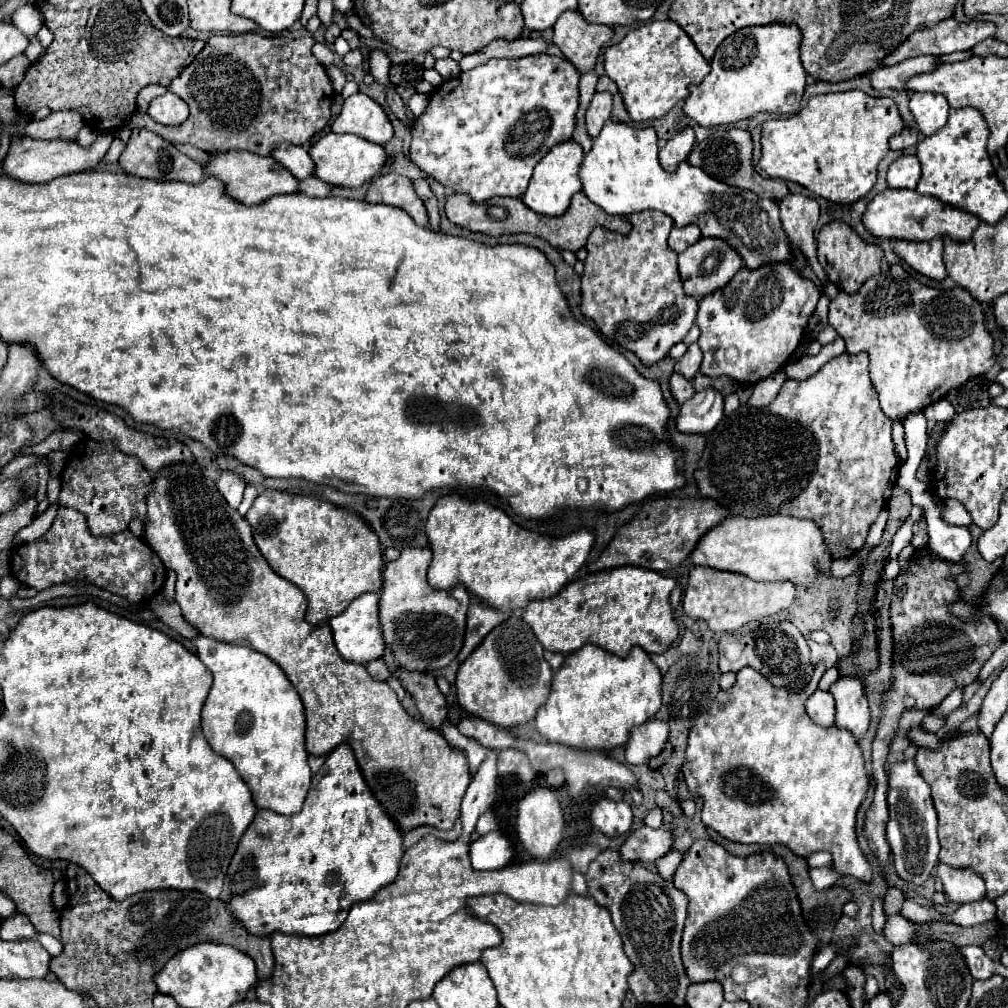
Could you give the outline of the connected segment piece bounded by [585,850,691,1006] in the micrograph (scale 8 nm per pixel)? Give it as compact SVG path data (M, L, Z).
M605 850L601 852L591 864L585 874L589 894L595 898L595 902L609 910L611 920L617 928L617 932L623 938L625 954L629 956L631 964L635 966L635 972L629 976L629 988L635 994L639 1004L667 1004L667 1006L683 1006L685 994L691 984L691 980L685 974L683 962L681 962L681 934L687 918L687 896L673 886L673 880L665 880L659 874L647 870L639 862L627 862L621 858L619 852Z

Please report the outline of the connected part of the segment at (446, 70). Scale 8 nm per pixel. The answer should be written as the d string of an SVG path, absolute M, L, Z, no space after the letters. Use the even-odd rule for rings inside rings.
M445 58L445 60L439 60L437 66L435 66L445 81L457 78L461 73L459 63L451 60L451 58Z

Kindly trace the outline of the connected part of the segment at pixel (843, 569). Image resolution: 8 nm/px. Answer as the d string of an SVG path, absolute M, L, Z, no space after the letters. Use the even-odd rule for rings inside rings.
M859 554L853 556L851 560L833 560L831 562L831 570L829 570L829 576L831 578L847 578L857 566L859 566Z

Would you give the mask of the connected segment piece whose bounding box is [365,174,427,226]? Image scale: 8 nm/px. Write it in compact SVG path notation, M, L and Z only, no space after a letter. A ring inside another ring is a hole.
M383 174L371 180L371 186L365 196L371 204L389 204L405 210L415 224L427 224L427 212L421 198L415 194L409 178L399 174Z

